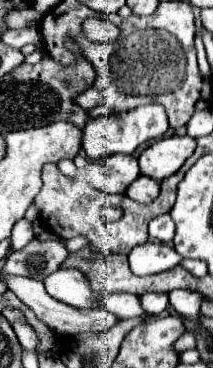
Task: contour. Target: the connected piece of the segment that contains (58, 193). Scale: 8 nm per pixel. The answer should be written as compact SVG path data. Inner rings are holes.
M51 162L43 166L43 188L39 196L35 196L39 218L49 230L53 230L53 234L57 234L59 238L73 238L83 234L89 238L91 248L99 250L101 254L129 254L127 250L147 242L147 224L155 216L155 204L159 204L159 200L155 200L153 204L139 204L125 194L103 194L101 190L95 190L79 178L61 174L57 164ZM103 206L115 206L123 212L123 216L115 222L103 222L103 218L99 216Z

